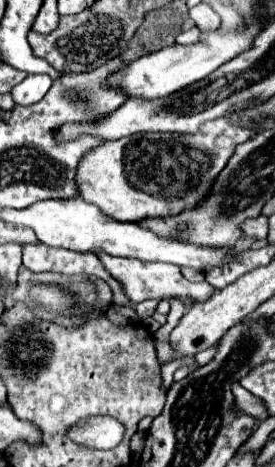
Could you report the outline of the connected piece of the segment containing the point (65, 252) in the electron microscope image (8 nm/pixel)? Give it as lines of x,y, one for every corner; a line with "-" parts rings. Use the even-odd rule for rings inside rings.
30,243
24,247
24,257
22,263
30,269
30,271
56,271
56,273
88,273
88,275
96,275
100,279
104,279
114,293
114,301
116,305
124,307
128,305
128,297
124,297
122,287
118,285
118,281
112,281
112,277
102,269
102,263
98,261
98,257
94,253
78,253
78,251
70,251
70,249
54,249
48,247
44,243

